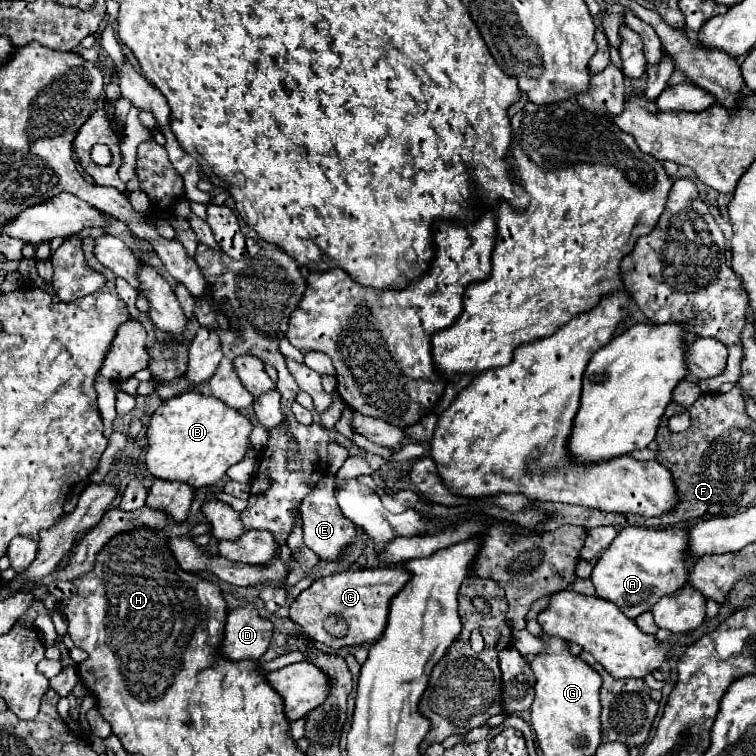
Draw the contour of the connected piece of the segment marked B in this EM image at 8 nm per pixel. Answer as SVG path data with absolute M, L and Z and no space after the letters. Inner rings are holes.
M185 392L165 400L157 412L153 412L147 430L149 452L145 464L157 478L187 482L193 488L211 486L225 476L229 466L247 456L251 430L251 420L243 412L229 408L223 400L199 392Z

